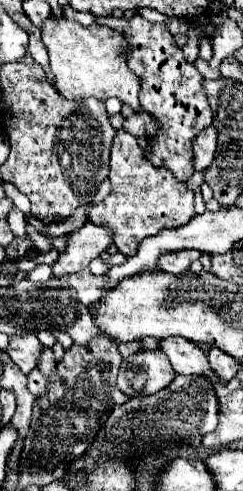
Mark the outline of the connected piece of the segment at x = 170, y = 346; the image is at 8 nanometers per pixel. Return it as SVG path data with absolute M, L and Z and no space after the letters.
M167 337L159 343L159 349L169 357L175 373L179 375L203 375L215 381L215 373L199 345L185 341L183 337Z

